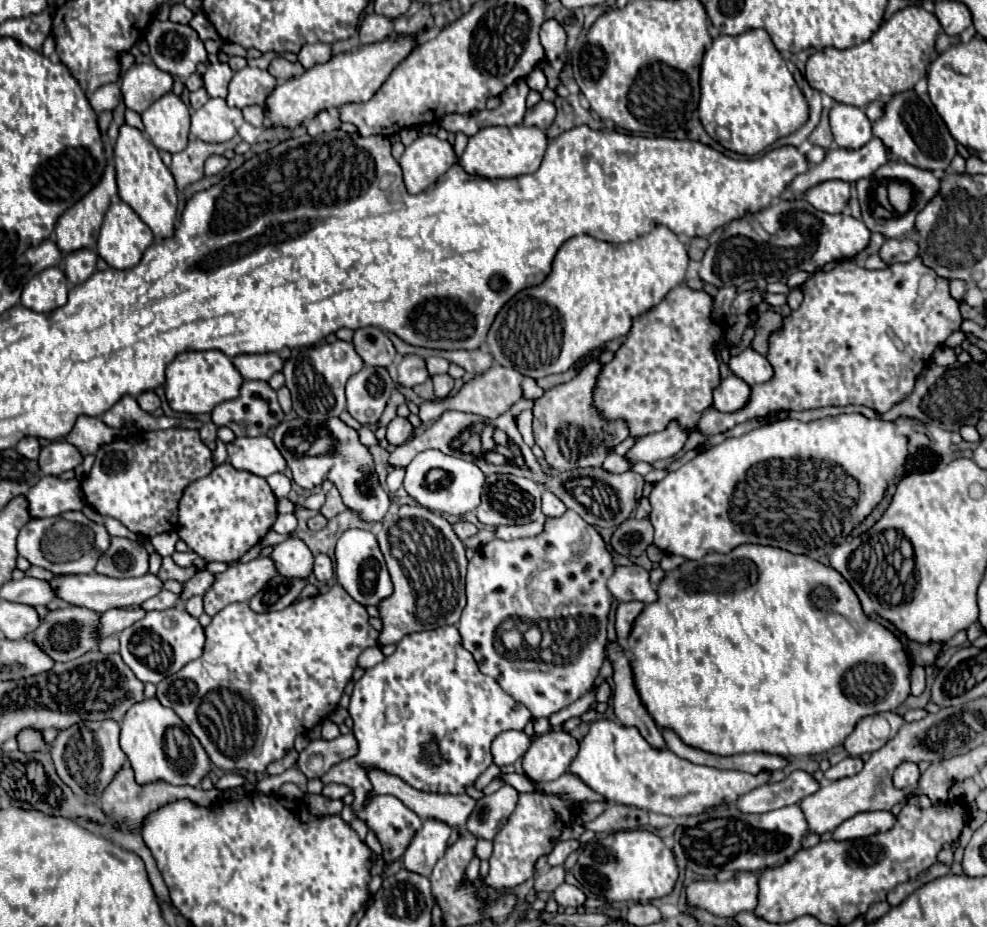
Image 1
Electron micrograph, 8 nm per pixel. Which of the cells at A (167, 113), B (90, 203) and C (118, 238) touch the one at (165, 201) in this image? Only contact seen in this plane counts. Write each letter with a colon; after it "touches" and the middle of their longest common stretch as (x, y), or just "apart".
A: touches (151, 141)
B: touches (115, 178)
C: touches (138, 215)

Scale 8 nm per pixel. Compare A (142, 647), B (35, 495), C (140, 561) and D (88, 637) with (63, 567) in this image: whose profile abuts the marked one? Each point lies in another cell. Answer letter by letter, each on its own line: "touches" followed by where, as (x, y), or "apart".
A: apart
B: touches (46, 517)
C: touches (102, 554)
D: apart

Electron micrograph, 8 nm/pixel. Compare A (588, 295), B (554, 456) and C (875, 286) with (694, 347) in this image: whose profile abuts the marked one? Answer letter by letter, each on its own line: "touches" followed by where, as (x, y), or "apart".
A: touches (653, 307)
B: touches (600, 411)
C: touches (678, 423)

